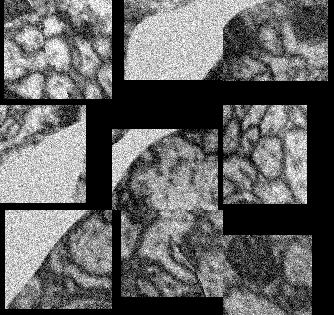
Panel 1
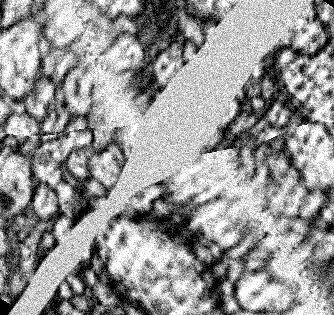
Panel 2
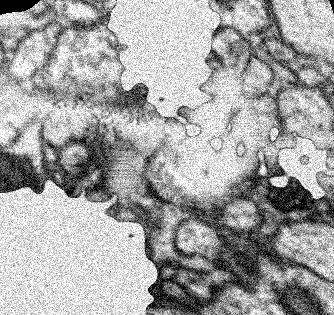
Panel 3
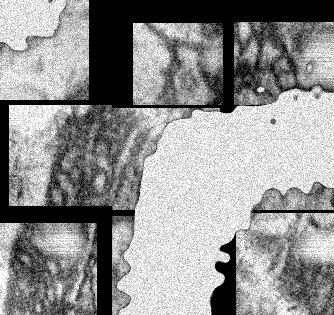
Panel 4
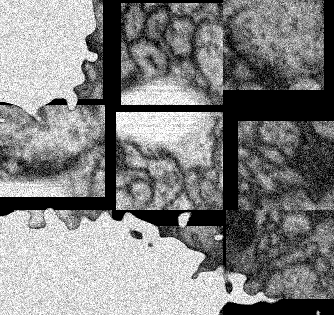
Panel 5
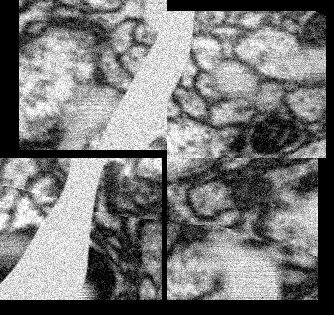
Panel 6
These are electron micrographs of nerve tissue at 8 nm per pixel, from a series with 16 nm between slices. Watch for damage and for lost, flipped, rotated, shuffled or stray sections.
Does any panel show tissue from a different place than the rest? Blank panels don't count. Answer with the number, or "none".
4

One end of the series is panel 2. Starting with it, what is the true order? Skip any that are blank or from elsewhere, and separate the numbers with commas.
2, 5, 3, 6, 1

